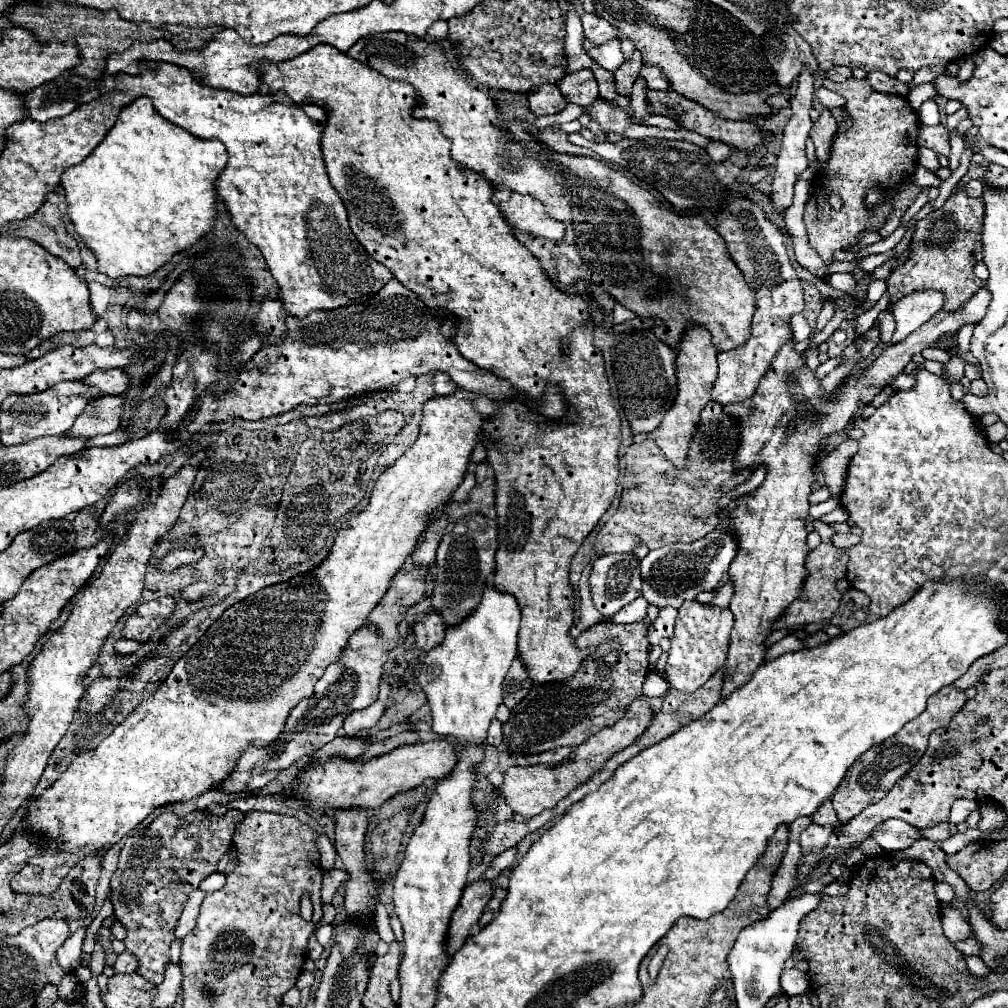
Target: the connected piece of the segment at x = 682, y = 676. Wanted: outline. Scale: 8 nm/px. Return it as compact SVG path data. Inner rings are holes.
M688 601L678 609L674 635L670 639L672 649L668 653L668 663L666 663L666 677L672 689L696 691L724 665L732 625L734 625L732 611L722 607Z

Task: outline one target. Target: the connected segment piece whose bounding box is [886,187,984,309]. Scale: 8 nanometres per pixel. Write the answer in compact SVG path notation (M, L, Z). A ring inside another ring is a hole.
M966 187L956 189L954 195L948 197L942 209L928 213L924 219L918 221L916 231L912 235L912 257L896 267L888 277L888 293L890 299L904 297L912 291L926 291L936 289L946 295L944 309L958 309L980 289L984 283L974 275L974 265L982 261L980 257L980 229L982 229L982 215L984 201L966 195Z

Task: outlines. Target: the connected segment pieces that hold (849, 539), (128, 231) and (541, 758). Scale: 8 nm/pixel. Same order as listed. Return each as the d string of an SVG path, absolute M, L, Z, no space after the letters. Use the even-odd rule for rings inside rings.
M836 533L832 541L834 541L834 545L836 545L836 547L850 547L850 545L856 545L856 543L860 543L862 539L860 539L860 535L852 535L852 533L850 533L850 535Z
M148 97L136 99L124 107L116 125L106 133L104 141L76 167L62 175L68 213L82 241L94 251L98 271L110 279L138 275L146 277L168 263L174 253L192 247L210 233L218 217L216 179L228 163L226 147L218 139L200 139L178 125L172 125L154 111Z
M554 749L554 751L548 751L548 753L538 753L538 755L528 755L526 761L530 765L534 763L548 763L548 765L554 765L554 763L560 763L562 759L566 759L570 755L572 749Z

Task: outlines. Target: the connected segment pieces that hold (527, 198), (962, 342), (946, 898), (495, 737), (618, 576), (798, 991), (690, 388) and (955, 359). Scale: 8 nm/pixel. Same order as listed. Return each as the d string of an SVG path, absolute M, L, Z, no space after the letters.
M512 193L512 199L506 203L500 203L498 207L504 213L504 217L508 219L508 223L518 227L520 231L532 233L536 237L554 239L554 241L560 241L566 233L566 227L560 221L556 221L554 217L550 217L544 211L542 203L538 199L534 199L532 195Z
M970 324L970 325L965 325L962 327L962 329L958 333L958 338L957 338L957 350L959 354L966 353L969 351L970 347L970 342L971 342L971 337L973 335L973 331L975 329L976 325Z
M936 883L934 893L936 893L936 897L938 897L942 903L950 903L952 897L954 897L954 889L952 889L948 883Z
M498 719L492 721L490 729L488 729L488 739L486 739L488 745L500 745L502 743L502 723Z
M634 553L602 555L594 561L590 585L594 605L602 615L616 615L624 605L642 595L638 563Z
M788 969L782 973L782 991L786 995L802 995L810 991L808 975L798 969Z
M694 327L690 331L686 331L682 345L680 345L680 353L676 357L676 375L678 375L678 397L672 405L672 409L666 413L660 429L652 431L648 437L656 441L656 445L662 449L664 457L678 469L686 467L686 459L688 459L688 447L690 441L696 433L696 425L700 419L700 411L706 407L708 401L712 401L710 397L710 389L716 381L716 373L718 373L718 363L716 363L716 349L712 349L710 337L706 329Z
M953 356L951 360L944 365L943 378L947 383L957 382L964 376L964 360L959 356Z

